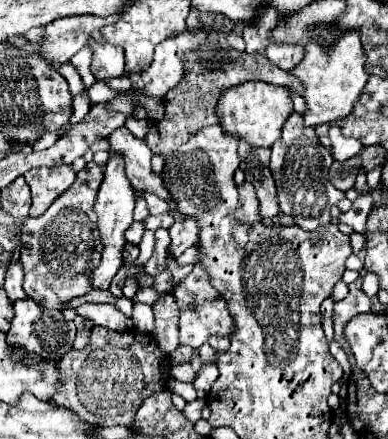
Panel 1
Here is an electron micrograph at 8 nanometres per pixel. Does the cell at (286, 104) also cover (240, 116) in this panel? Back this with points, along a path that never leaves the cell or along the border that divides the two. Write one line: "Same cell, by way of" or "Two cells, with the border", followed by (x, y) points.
Same cell, by way of (263, 110)

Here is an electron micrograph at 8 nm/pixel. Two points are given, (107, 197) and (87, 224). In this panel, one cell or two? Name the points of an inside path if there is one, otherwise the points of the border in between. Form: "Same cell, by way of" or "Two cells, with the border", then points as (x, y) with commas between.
Two cells, with the border (92, 289), (91, 271), (100, 265), (101, 253), (103, 252), (94, 202), (99, 192), (99, 187), (103, 182), (104, 168)

